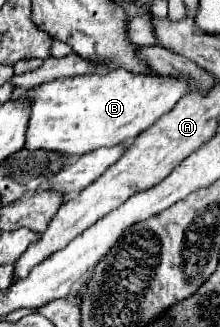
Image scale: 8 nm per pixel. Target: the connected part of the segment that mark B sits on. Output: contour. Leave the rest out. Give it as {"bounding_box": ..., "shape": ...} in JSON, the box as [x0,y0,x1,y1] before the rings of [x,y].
{"bounding_box":[25,68,189,158],"shape":[[[123,68],[109,70],[107,74],[85,74],[45,82],[27,92],[33,104],[25,148],[51,148],[67,158],[77,158],[101,146],[117,146],[153,126],[153,122],[157,122],[161,114],[167,114],[187,92],[189,82],[165,78],[157,72],[137,74]]]}

